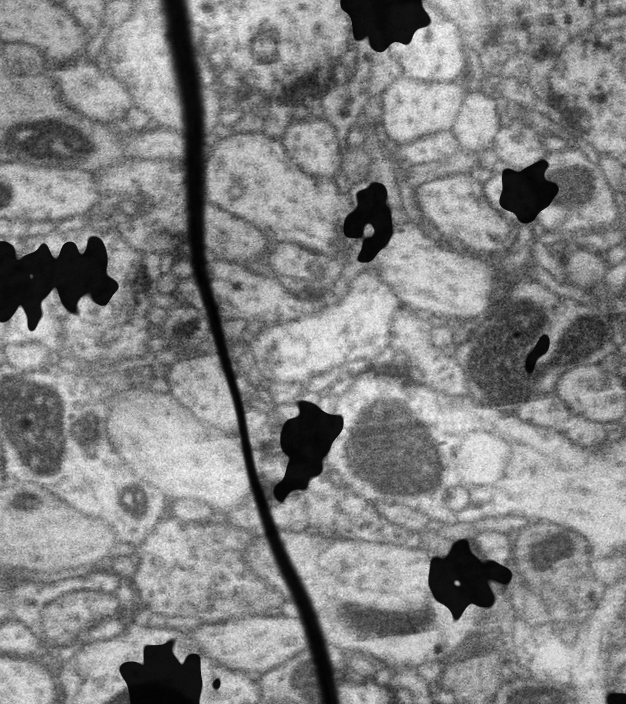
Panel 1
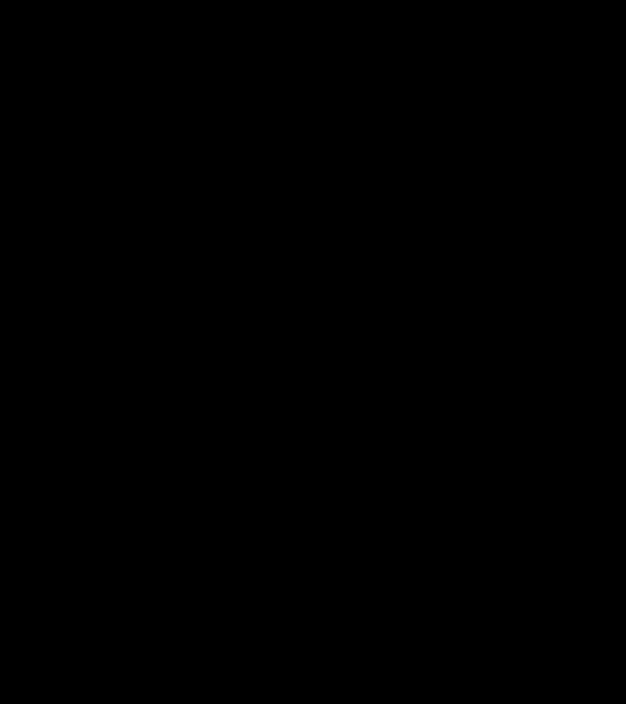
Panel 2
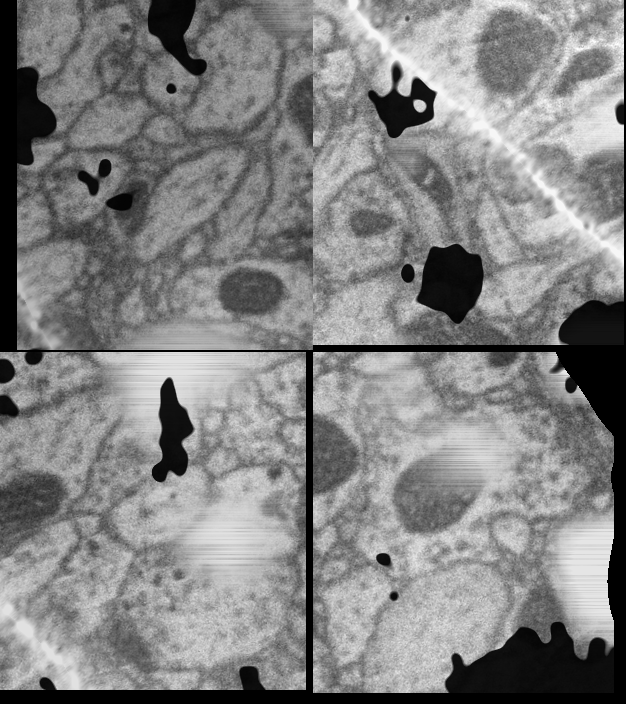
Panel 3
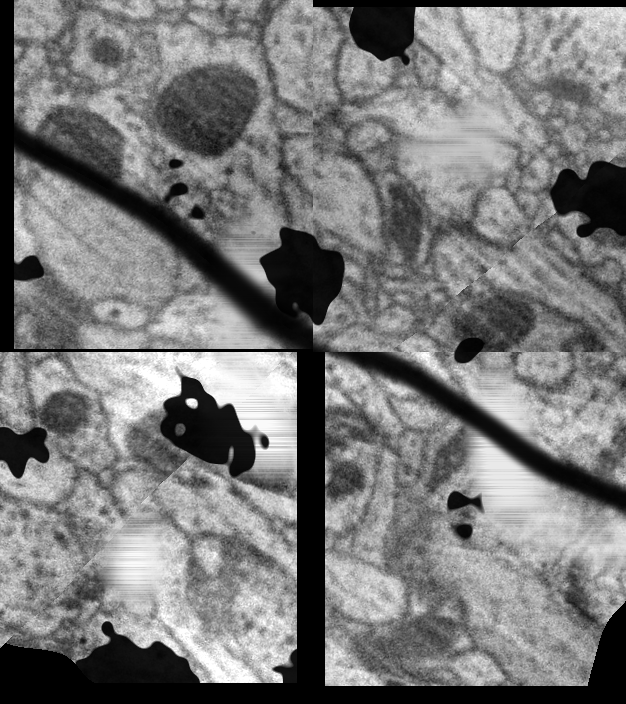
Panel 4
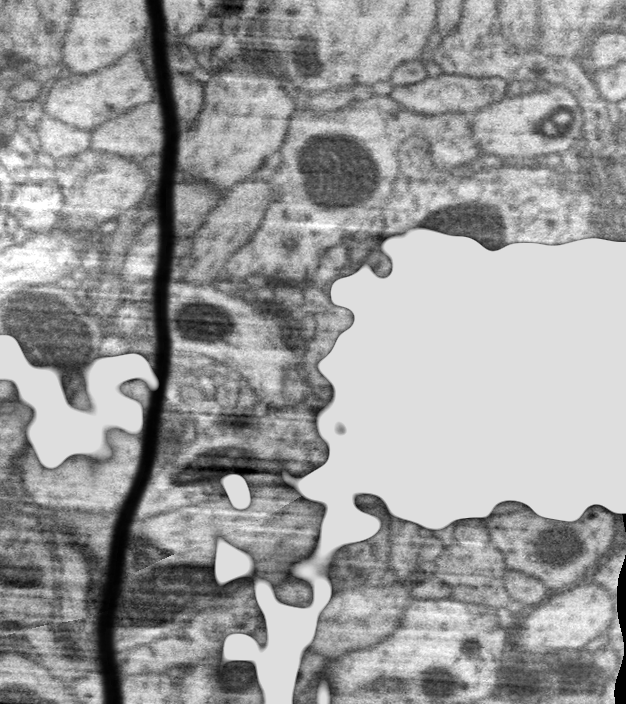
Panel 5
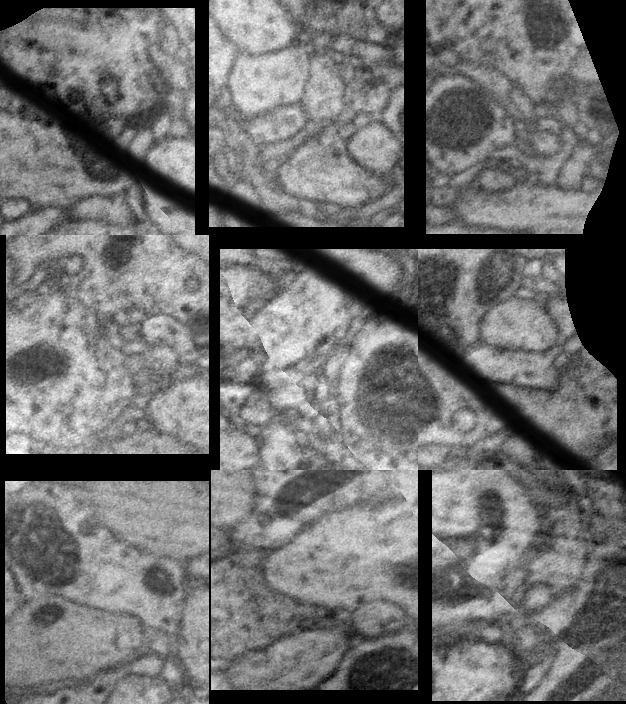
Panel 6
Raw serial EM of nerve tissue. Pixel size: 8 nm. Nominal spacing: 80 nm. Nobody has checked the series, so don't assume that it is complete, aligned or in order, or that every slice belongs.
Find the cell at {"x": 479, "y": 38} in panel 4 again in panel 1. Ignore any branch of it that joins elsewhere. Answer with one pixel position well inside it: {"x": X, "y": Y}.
{"x": 431, "y": 47}

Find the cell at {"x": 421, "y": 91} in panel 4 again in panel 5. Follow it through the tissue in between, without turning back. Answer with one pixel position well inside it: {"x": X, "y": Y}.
{"x": 146, "y": 129}

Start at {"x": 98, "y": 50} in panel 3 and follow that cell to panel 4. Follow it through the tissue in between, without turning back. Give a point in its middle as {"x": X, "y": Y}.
{"x": 482, "y": 98}

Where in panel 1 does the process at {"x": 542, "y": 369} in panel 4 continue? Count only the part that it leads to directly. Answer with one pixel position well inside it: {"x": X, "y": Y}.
{"x": 596, "y": 394}

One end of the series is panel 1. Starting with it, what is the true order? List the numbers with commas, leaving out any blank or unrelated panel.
1, 6, 5, 3, 4

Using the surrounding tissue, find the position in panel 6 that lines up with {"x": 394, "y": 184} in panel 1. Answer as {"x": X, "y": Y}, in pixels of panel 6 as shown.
{"x": 266, "y": 167}

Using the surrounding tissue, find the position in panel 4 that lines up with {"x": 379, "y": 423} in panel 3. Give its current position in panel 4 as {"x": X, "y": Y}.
{"x": 139, "y": 78}

